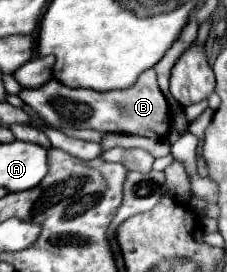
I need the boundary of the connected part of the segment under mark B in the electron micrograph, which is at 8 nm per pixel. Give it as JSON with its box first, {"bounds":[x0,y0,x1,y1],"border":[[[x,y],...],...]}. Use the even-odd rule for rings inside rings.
{"bounds":[21,68,171,140],"border":[[[153,68],[145,70],[139,80],[125,90],[109,90],[97,92],[89,88],[69,88],[57,80],[49,80],[41,88],[35,90],[21,90],[21,100],[33,108],[33,112],[49,126],[55,128],[91,128],[97,132],[133,132],[135,136],[147,136],[151,140],[165,140],[171,128],[169,104],[159,90],[157,74]],[[105,126],[121,126],[121,128],[139,128],[137,130],[119,130],[119,128],[105,128]]]}

